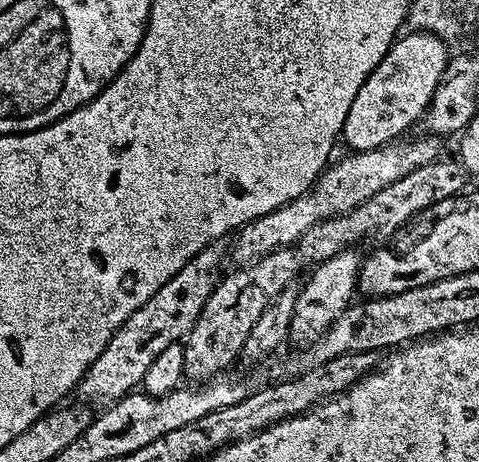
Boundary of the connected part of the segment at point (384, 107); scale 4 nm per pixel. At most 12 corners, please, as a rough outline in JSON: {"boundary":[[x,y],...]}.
{"boundary":[[402,34],[347,113],[350,152],[400,140],[433,100],[446,40]]}

